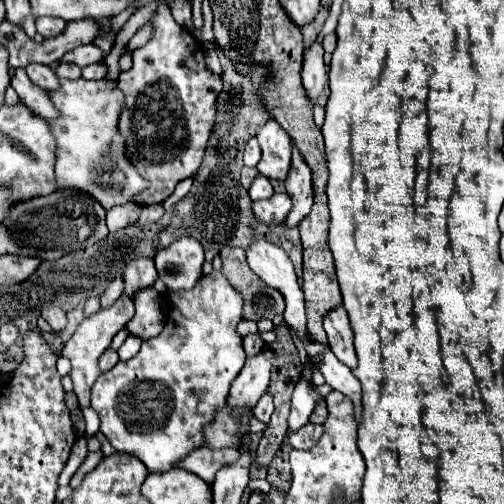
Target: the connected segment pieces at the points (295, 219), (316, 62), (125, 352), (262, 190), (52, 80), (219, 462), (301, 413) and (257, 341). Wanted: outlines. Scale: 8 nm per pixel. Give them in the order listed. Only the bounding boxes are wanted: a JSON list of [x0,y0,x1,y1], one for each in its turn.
[[286,148,312,228],[302,42,328,102],[118,336,142,360],[250,174,274,200],[26,64,58,90],[176,446,238,484],[288,380,322,434],[242,334,264,358]]

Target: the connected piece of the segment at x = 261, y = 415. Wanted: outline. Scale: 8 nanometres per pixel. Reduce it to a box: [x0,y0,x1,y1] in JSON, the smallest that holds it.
[254,394,274,424]

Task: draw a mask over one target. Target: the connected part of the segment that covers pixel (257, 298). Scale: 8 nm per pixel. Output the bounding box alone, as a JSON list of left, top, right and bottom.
[220,248,284,320]

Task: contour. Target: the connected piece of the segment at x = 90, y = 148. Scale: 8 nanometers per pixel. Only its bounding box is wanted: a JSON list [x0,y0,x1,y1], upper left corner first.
[48,78,148,210]

